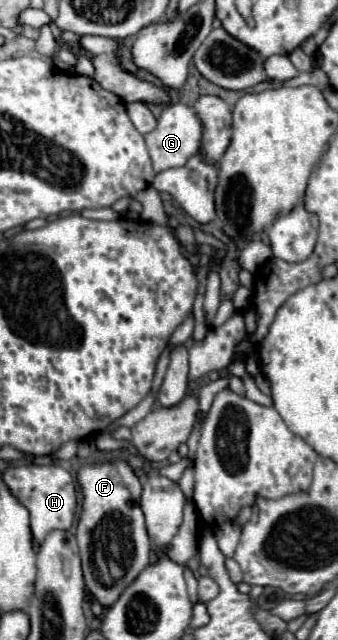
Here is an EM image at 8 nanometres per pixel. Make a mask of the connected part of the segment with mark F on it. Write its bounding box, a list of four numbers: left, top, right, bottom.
[77,462,151,606]

